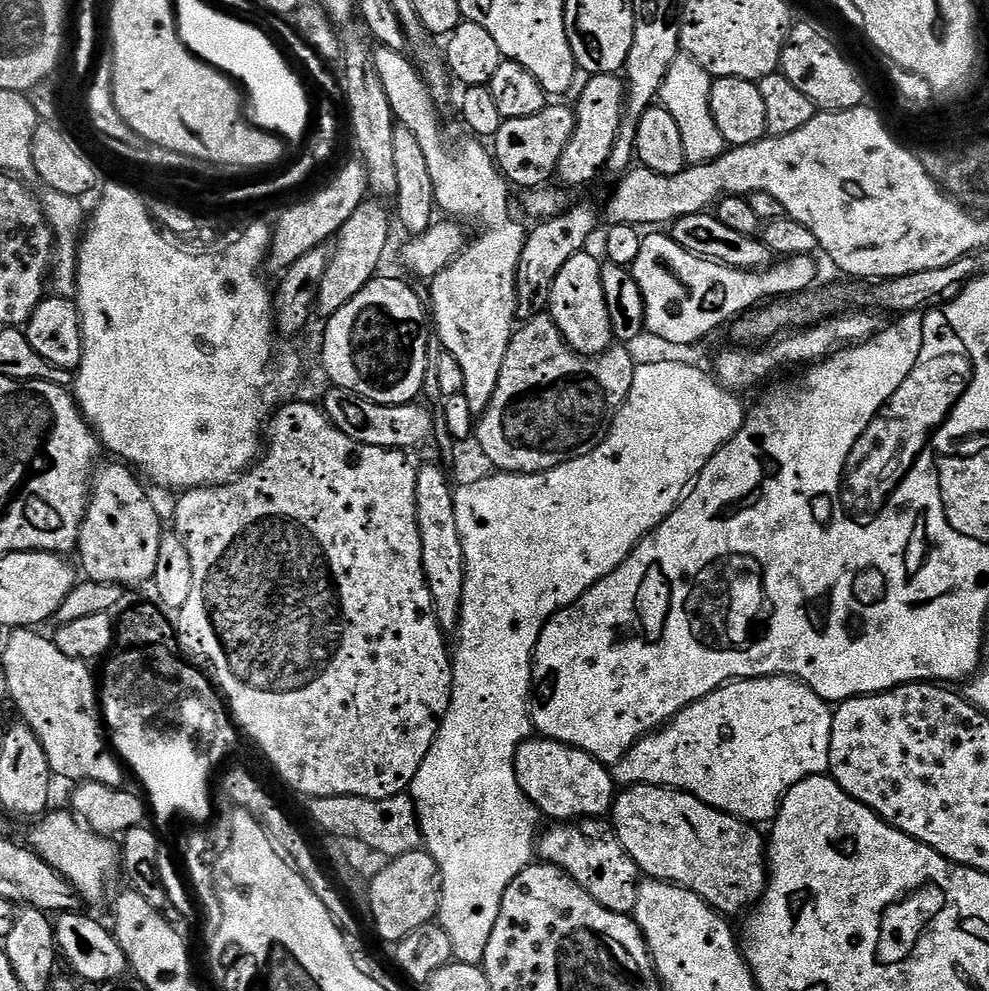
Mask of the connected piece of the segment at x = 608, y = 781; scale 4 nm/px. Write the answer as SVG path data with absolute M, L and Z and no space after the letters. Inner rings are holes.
M547 738L535 739L526 741L516 752L516 780L521 790L552 822L580 822L585 818L607 817L618 788L604 763L569 744Z

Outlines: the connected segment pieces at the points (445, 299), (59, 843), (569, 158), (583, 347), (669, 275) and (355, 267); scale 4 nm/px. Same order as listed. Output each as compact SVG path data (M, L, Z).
M377 47L372 57L397 125L410 130L426 153L437 209L456 222L488 220L488 225L473 240L471 237L467 241L464 251L430 282L430 320L434 333L441 339L444 351L462 366L462 394L470 410L473 414L482 414L494 398L498 374L502 374L502 362L518 320L516 271L524 249L526 228L511 220L510 185L497 168L493 153L489 149L487 152L476 138L467 138L461 144L448 141L440 112L436 109L436 98L419 67L413 61L411 64L404 52L389 48Z
M49 811L39 817L29 834L27 843L37 856L62 874L76 889L77 897L84 900L100 900L104 896L104 883L121 867L120 848L115 839L99 836L84 827L71 811Z
M589 75L586 90L574 101L576 129L566 150L562 150L562 158L556 167L558 180L569 184L564 186L580 188L590 183L600 171L603 173L607 169L610 150L614 146L614 138L618 138L618 126L624 117L625 91L625 81L619 75Z
M585 250L574 254L574 258L570 258L570 262L558 270L558 278L554 278L554 286L548 291L546 305L562 338L580 356L600 356L614 344L610 310L606 310L606 298L602 290L602 264L590 253Z
M647 233L630 271L638 282L638 290L642 290L642 302L646 306L645 329L669 342L696 344L728 320L735 321L755 309L756 300L787 298L809 291L817 283L818 276L813 261L811 255L794 256L785 259L781 268L727 268L725 264L690 254L667 233Z
M366 199L335 237L336 249L331 249L326 274L320 283L320 291L316 293L316 304L320 308L321 317L327 318L342 310L342 306L346 306L346 302L350 302L350 298L361 292L381 271L380 263L383 262L384 251L388 248L388 235L392 232L393 221L390 219L389 209L387 212L380 204L383 203L379 199Z

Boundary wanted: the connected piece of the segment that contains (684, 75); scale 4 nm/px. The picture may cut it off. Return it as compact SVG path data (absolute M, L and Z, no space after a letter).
M683 54L670 62L670 70L666 81L666 106L670 114L674 114L674 122L678 122L678 130L682 130L682 146L686 146L688 164L702 164L705 160L714 160L726 150L726 145L710 110L710 90L713 76L694 58Z

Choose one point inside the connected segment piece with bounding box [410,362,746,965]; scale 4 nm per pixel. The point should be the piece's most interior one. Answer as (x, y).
(533, 543)

